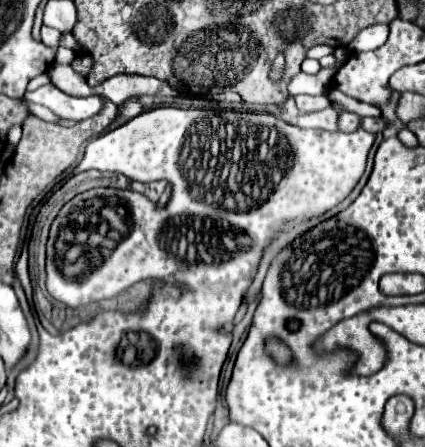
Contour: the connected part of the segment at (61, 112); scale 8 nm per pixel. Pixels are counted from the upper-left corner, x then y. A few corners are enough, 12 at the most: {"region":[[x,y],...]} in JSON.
{"region":[[54,87],[46,105],[60,117],[84,121],[104,97],[70,97]]}

